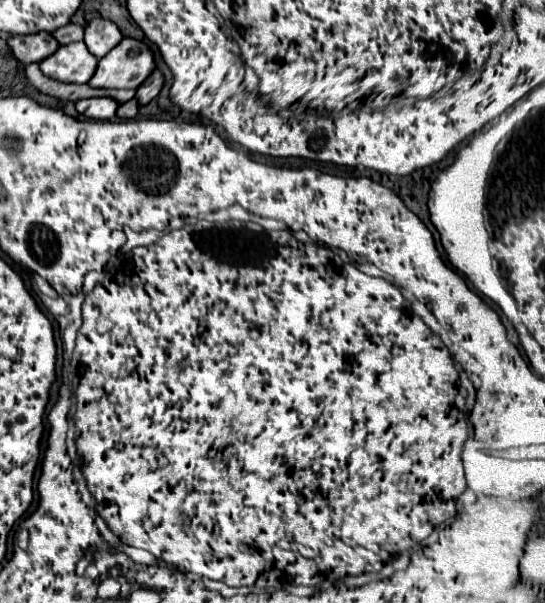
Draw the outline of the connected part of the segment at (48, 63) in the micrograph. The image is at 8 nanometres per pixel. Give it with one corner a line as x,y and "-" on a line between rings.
83,42
61,46
55,50
55,54
51,54
39,64
45,76
67,84
85,84
95,72
95,66
97,58
89,54

